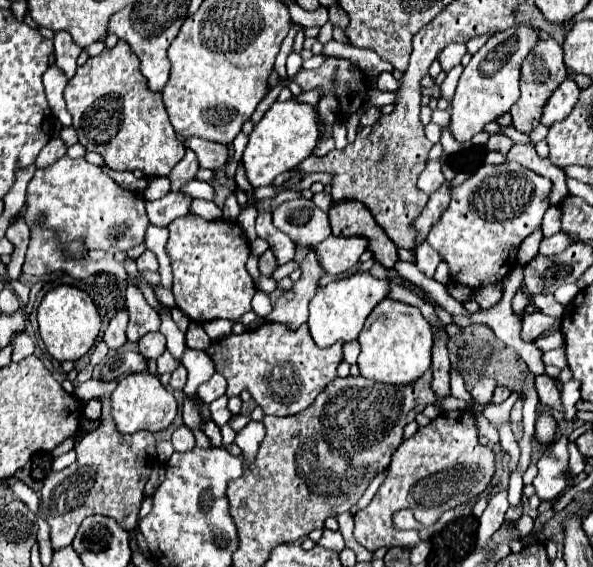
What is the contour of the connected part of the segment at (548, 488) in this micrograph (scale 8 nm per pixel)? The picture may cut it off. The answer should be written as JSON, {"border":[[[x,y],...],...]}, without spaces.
{"border":[[[560,432],[552,450],[542,454],[538,460],[538,474],[533,480],[536,496],[540,500],[552,500],[566,488],[566,470],[568,470],[568,436]]]}

